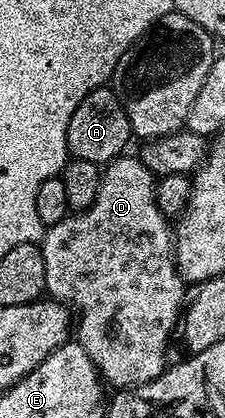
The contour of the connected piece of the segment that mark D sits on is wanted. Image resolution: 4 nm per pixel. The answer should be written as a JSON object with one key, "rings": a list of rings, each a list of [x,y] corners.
{"rings":[[[130,156],[115,157],[109,162],[102,169],[102,182],[92,204],[49,226],[40,242],[46,293],[67,307],[82,309],[76,340],[88,351],[101,380],[118,389],[133,389],[135,385],[148,383],[168,368],[166,344],[170,332],[173,329],[175,332],[179,324],[184,304],[184,282],[174,263],[172,225],[156,204],[156,178],[142,160]]]}

